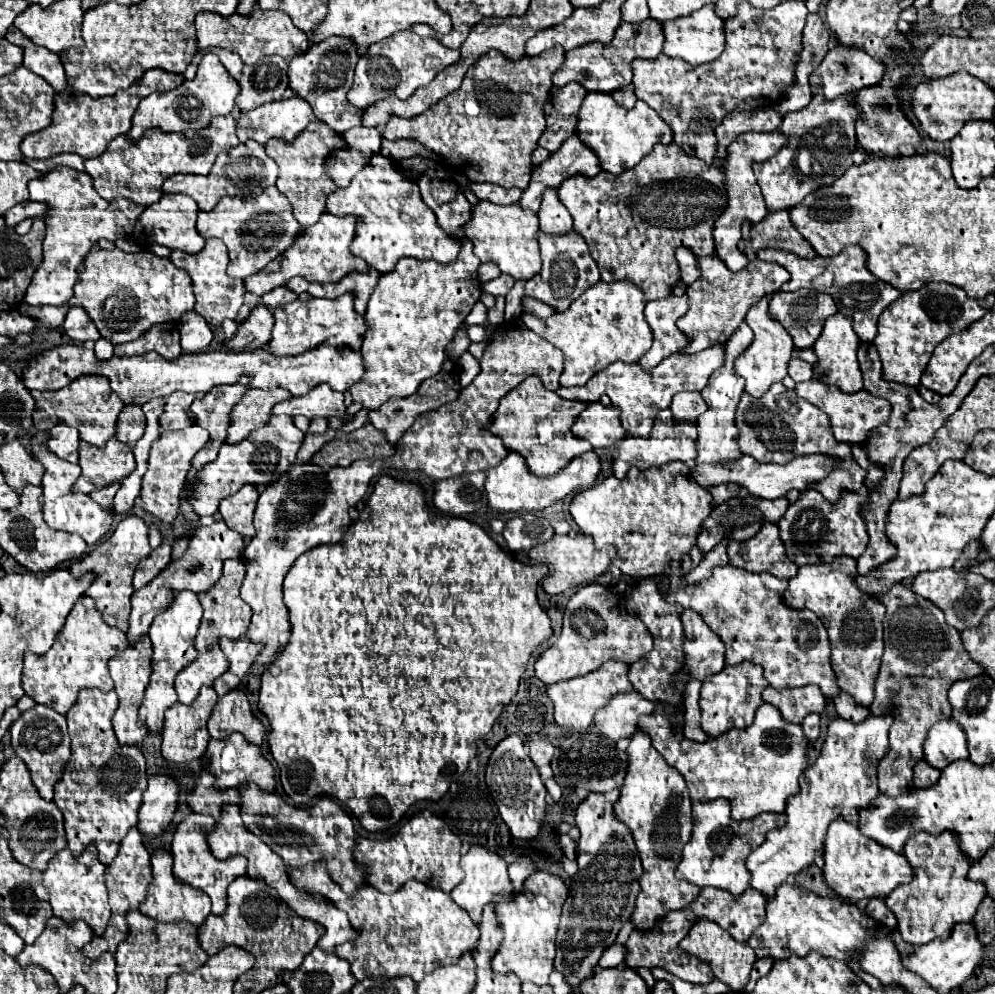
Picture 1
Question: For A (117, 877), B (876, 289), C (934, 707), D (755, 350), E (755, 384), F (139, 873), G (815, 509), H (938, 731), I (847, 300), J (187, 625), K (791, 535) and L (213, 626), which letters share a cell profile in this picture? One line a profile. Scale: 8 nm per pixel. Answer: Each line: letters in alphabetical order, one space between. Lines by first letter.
A F
B I
C
D E
G K
H
J
L

